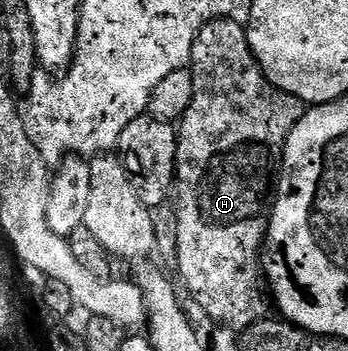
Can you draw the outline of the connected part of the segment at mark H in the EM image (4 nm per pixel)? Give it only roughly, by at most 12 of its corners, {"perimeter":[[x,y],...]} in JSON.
{"perimeter":[[247,26],[193,42],[175,258],[228,330],[268,317],[261,251],[304,103]]}

